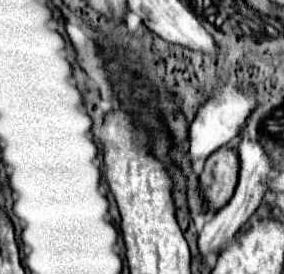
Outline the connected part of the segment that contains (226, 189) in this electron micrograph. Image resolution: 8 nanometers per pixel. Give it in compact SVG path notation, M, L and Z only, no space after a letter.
M219 149L207 157L203 173L199 175L199 187L205 195L207 213L217 213L233 195L239 175L239 157L235 149Z

